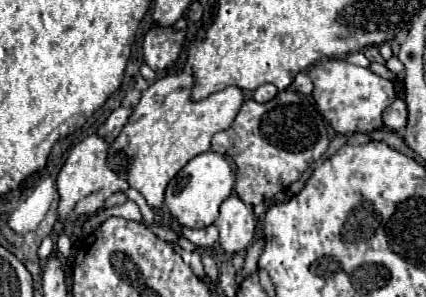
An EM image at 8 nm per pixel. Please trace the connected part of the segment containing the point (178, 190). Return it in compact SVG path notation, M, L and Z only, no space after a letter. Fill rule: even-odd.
M205 151L193 157L167 185L165 203L171 215L185 227L203 229L219 217L219 205L231 195L235 185L235 171L227 157L215 151Z

